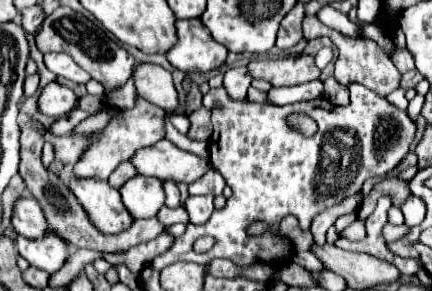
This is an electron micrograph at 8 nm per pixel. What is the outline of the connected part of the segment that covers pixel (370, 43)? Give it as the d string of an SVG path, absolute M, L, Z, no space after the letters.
M306 16L302 24L304 24L304 38L318 38L318 36L326 36L326 34L330 36L340 52L340 56L336 60L336 74L334 76L342 86L350 86L352 82L358 82L358 84L364 84L366 88L374 90L378 96L388 96L390 92L394 92L400 86L400 72L396 70L392 60L386 56L386 52L373 40L351 38L338 34L337 31L322 24L316 16Z

